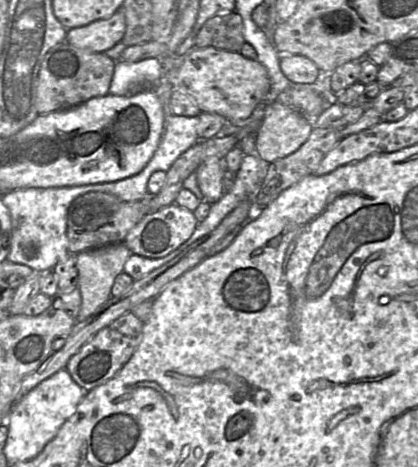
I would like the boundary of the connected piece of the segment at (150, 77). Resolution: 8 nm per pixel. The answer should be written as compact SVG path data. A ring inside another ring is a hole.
M158 58L140 62L116 61L109 95L133 96L141 92L154 92L159 87L161 64Z

